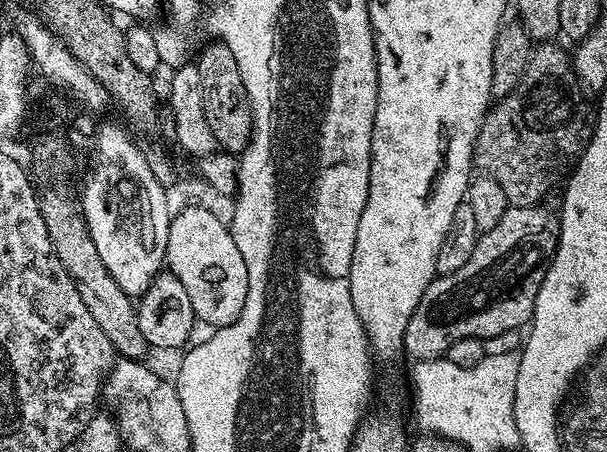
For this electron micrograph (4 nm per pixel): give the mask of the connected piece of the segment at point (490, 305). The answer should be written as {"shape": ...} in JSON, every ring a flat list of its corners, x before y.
{"shape":[[544,206,508,207,503,217,499,217,499,225,478,238,467,265,455,269,455,273,438,275,431,285,427,285,427,293,423,293,415,313,411,313,411,321,407,321,404,354,414,355,412,358,417,361,440,359,451,344,463,337,486,340,501,331,524,328,532,320,535,297,539,285,543,285,549,262,557,252,557,234,560,232,558,216,545,210]]}

